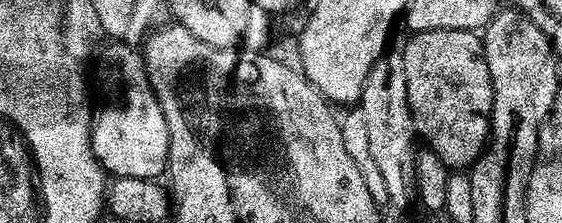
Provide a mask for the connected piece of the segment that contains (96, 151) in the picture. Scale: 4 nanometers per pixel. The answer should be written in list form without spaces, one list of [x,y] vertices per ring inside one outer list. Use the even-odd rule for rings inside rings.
[[[118,42],[110,45],[103,52],[103,64],[107,73],[103,76],[103,88],[107,93],[103,96],[103,105],[98,105],[91,121],[91,149],[97,162],[104,172],[118,178],[141,178],[155,180],[167,171],[167,155],[169,154],[169,126],[165,126],[165,114],[151,89],[147,77],[147,67],[143,64],[143,57],[134,47]]]

